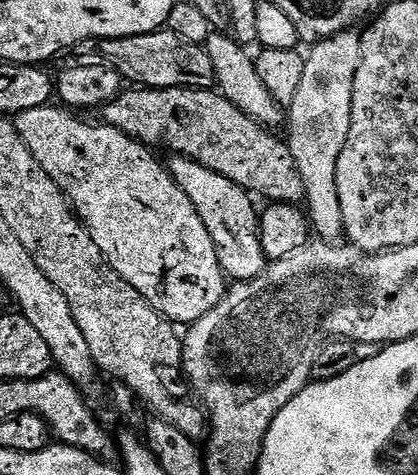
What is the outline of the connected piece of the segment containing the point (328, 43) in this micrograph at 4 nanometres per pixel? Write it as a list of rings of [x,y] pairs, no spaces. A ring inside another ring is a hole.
[[[350,30],[316,41],[305,56],[303,78],[299,91],[287,105],[289,136],[287,143],[291,158],[299,170],[305,191],[304,207],[312,231],[322,241],[337,242],[345,236],[343,206],[339,206],[339,154],[347,146],[347,134],[351,134],[351,102],[355,90],[355,74],[359,70],[361,37]]]

